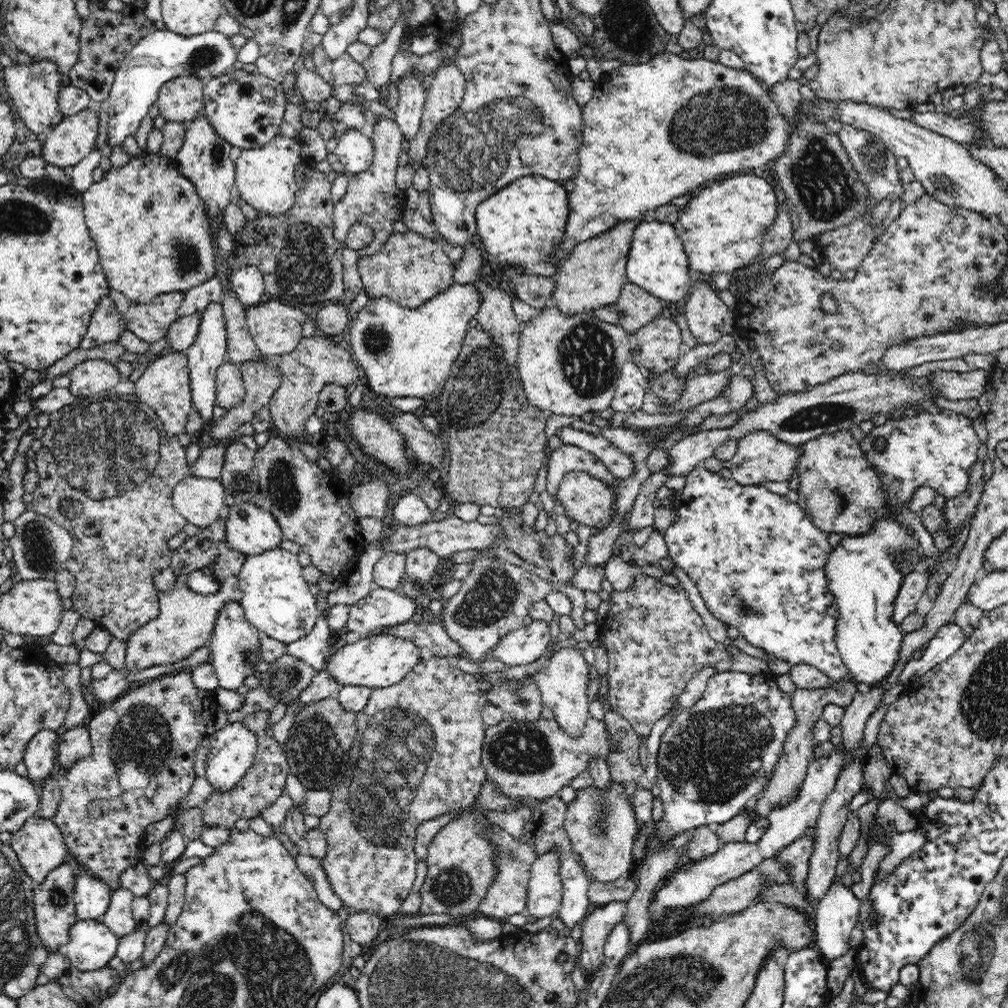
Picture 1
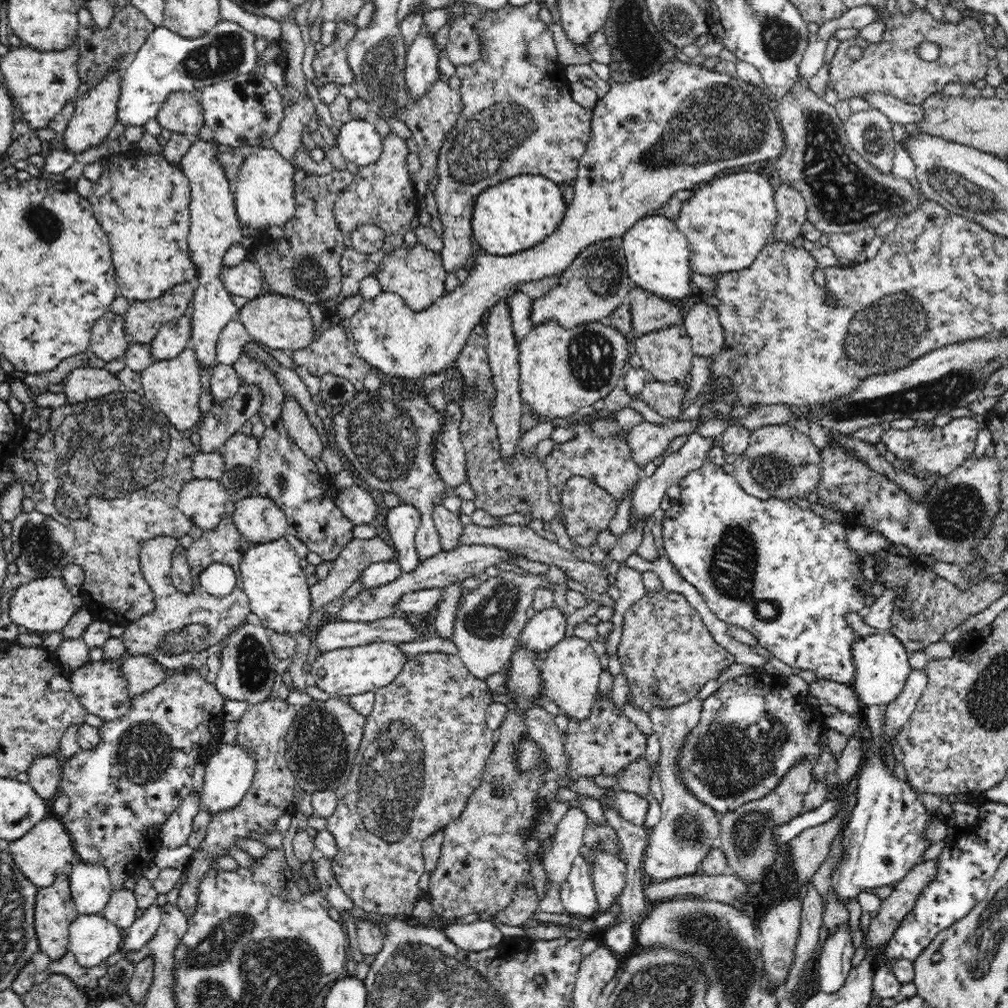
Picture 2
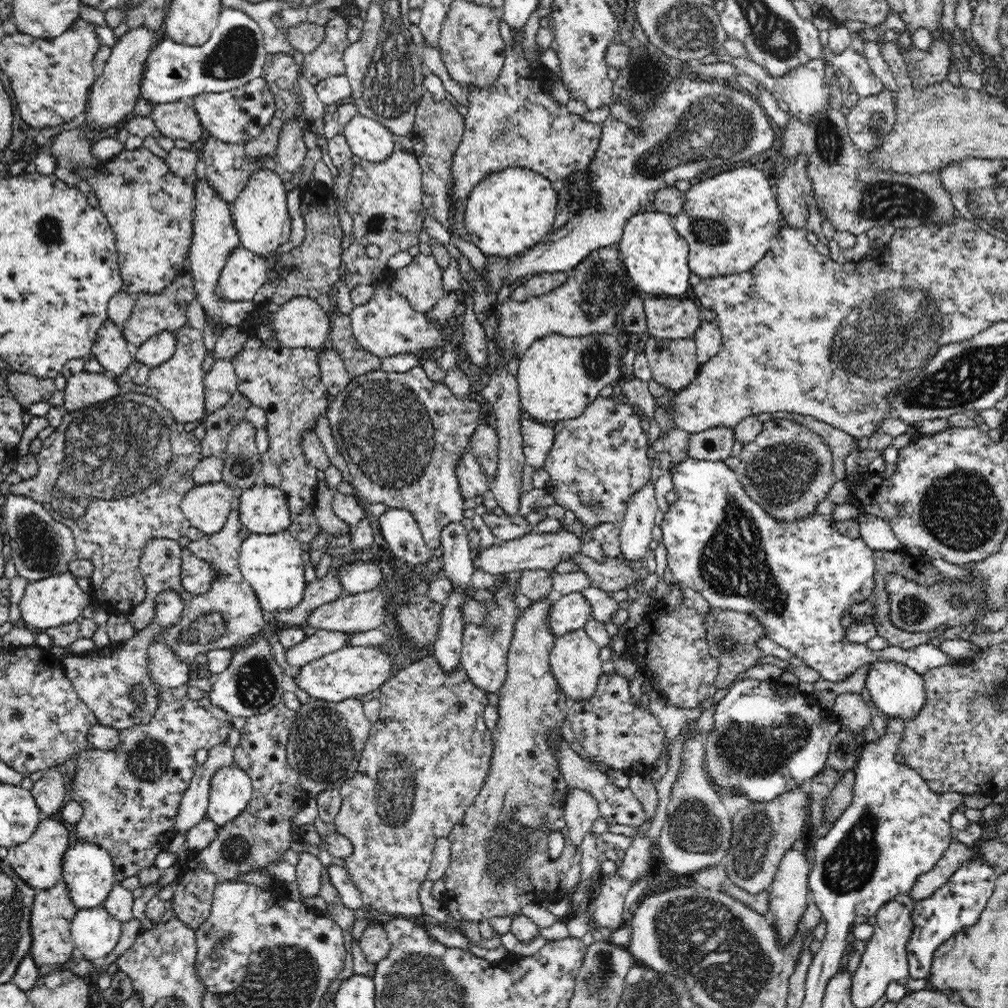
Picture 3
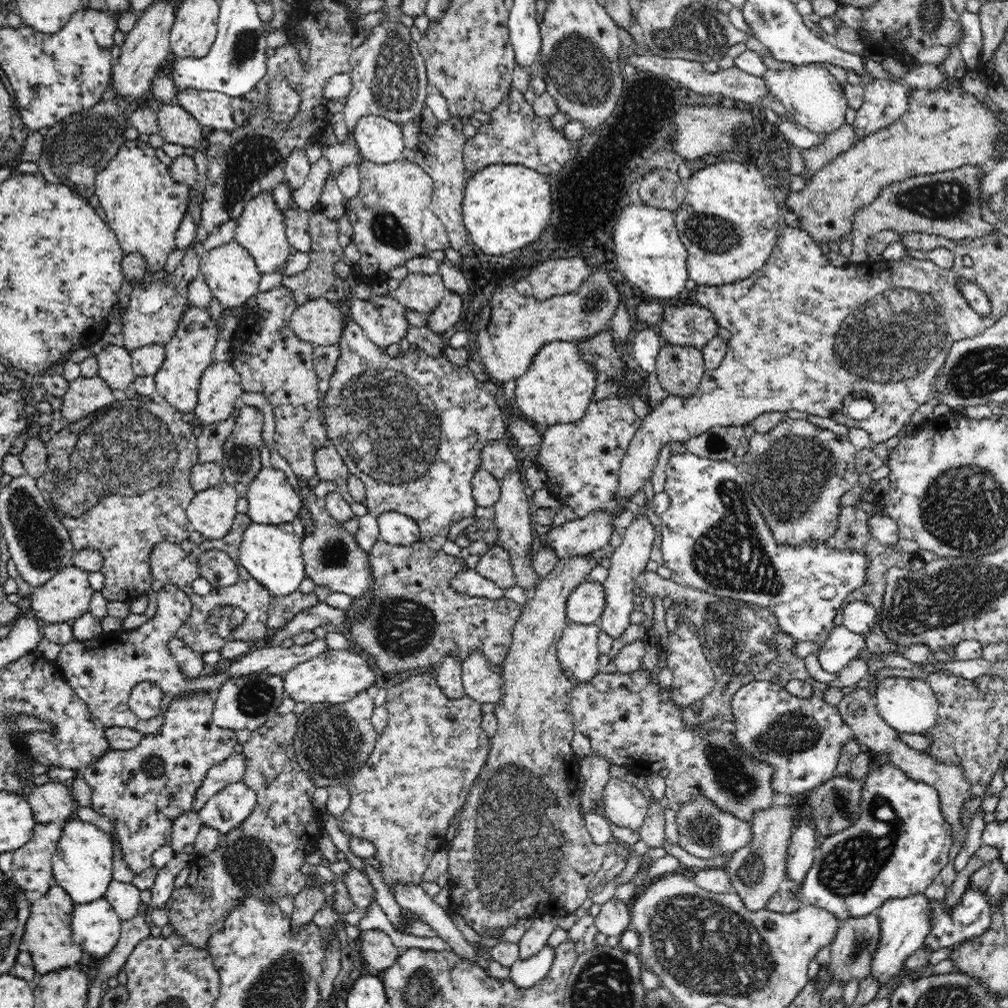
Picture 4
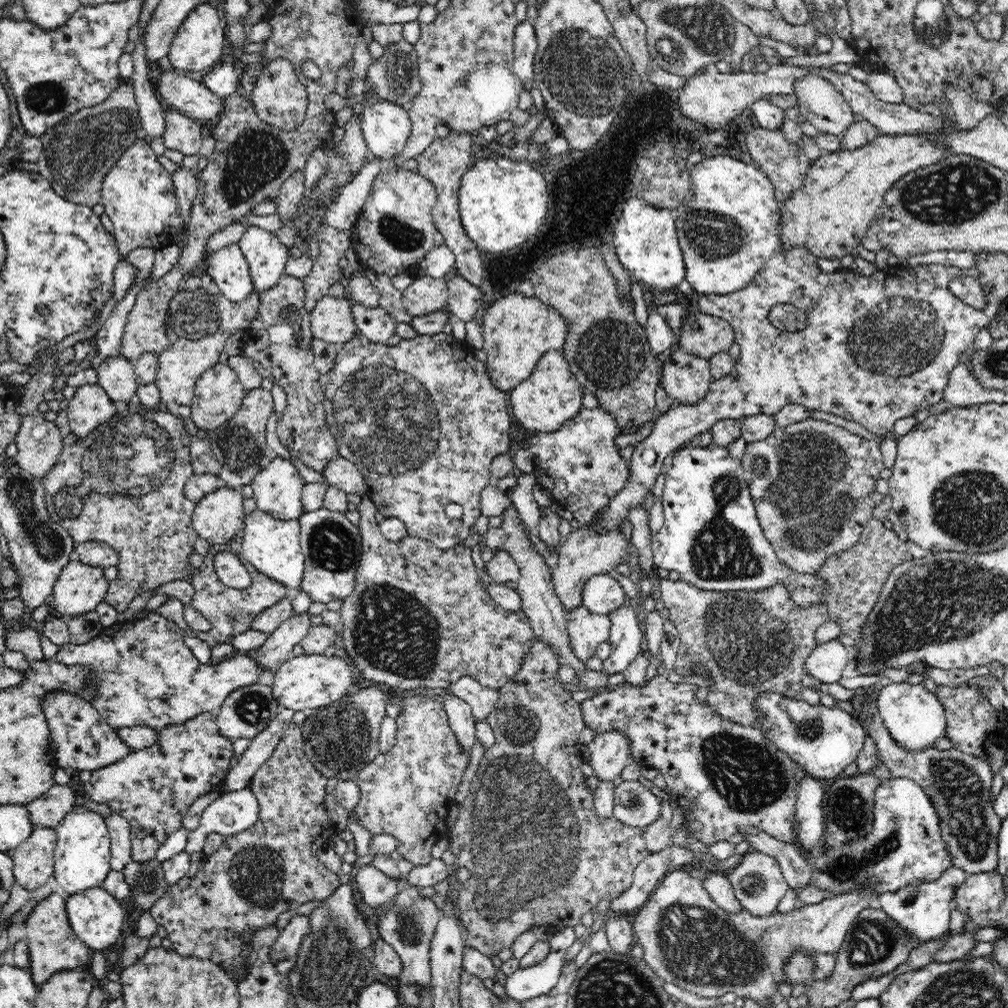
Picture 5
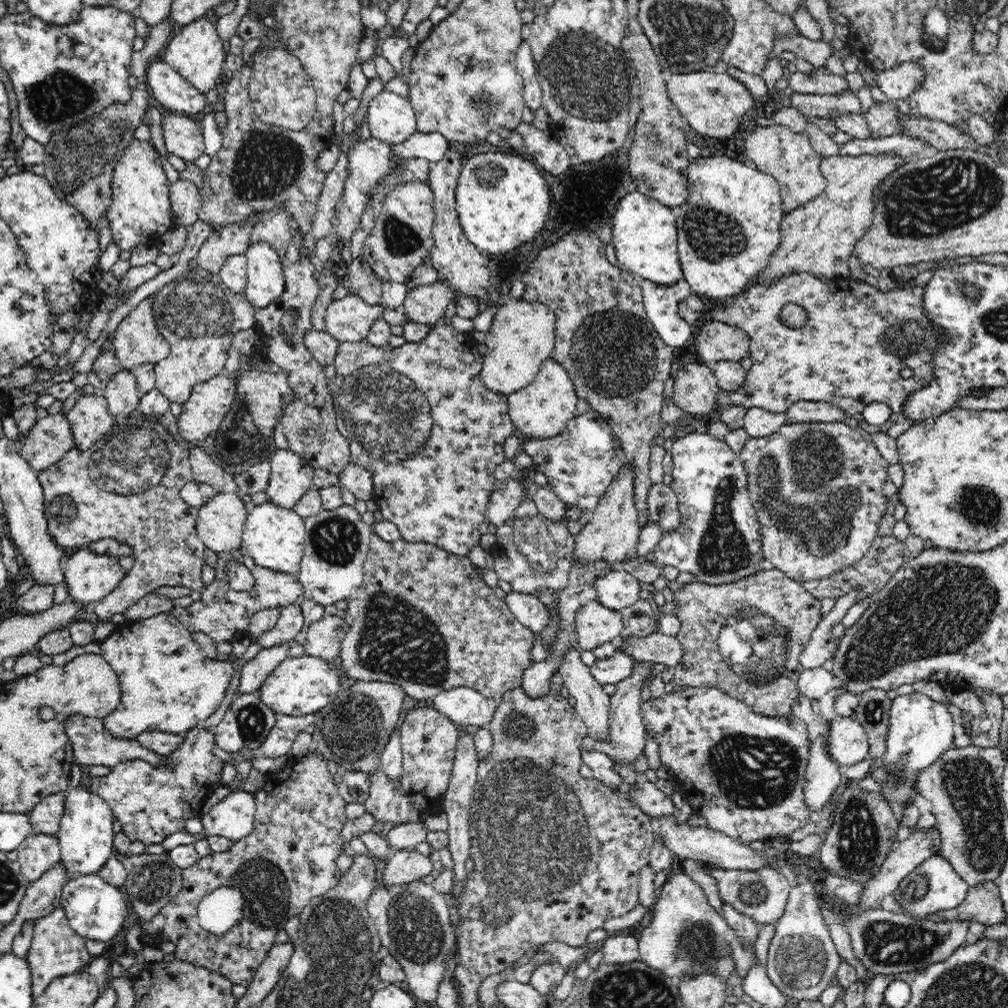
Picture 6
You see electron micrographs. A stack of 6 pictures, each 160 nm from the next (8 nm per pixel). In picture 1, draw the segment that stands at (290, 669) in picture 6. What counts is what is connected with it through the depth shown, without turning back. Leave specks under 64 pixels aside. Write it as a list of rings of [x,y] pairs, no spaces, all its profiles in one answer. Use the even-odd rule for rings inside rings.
[[[372,634],[370,637],[360,639],[352,644],[336,645],[328,658],[323,670],[330,673],[330,677],[338,683],[338,686],[360,685],[371,689],[386,688],[396,684],[408,674],[420,660],[418,648],[410,640],[398,639],[392,635]]]

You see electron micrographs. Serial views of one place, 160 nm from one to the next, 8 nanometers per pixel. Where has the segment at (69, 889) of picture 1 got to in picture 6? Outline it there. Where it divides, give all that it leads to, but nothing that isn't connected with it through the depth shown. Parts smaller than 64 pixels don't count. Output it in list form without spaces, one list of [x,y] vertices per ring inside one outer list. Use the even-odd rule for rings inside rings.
[[[61,907],[38,919],[34,926],[31,948],[25,957],[33,979],[34,1001],[44,994],[54,979],[78,973],[86,968],[94,957],[88,952],[85,942],[86,940],[70,928],[65,911]]]

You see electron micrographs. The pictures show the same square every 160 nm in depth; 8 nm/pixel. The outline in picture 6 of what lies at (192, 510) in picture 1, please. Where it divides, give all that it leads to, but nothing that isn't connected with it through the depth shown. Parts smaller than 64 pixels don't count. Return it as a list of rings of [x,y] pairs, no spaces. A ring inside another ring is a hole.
[[[218,493],[199,509],[198,538],[216,554],[241,548],[248,512],[238,495]]]

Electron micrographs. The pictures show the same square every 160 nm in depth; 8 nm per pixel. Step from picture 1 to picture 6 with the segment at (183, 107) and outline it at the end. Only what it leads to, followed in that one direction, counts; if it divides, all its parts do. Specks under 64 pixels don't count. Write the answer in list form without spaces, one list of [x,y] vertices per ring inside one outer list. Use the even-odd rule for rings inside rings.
[[[165,112],[162,120],[162,134],[167,151],[185,162],[194,162],[205,153],[200,125],[181,114]]]

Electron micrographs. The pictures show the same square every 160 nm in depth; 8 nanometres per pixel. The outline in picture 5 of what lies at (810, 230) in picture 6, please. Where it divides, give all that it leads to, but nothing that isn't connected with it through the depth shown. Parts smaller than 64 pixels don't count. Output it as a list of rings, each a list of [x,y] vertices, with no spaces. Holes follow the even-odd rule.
[[[884,134],[878,135],[863,147],[835,153],[823,152],[809,168],[805,186],[793,192],[793,195],[784,201],[784,207],[781,209],[782,253],[800,247],[806,249],[810,255],[816,256],[817,260],[836,260],[848,256],[853,248],[861,244],[861,237],[868,232],[868,228],[878,217],[884,207],[884,196],[894,186],[894,182],[908,172],[936,164],[948,154],[946,149],[934,145],[930,139],[920,135]]]

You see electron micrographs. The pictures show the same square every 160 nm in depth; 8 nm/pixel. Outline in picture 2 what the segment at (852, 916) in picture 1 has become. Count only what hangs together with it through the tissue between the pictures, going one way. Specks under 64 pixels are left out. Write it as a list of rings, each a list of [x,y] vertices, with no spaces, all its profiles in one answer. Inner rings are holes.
[[[846,926],[834,930],[828,940],[820,945],[818,982],[821,992],[826,994],[840,992],[840,988],[843,988],[846,978],[853,970],[854,954],[852,936]]]

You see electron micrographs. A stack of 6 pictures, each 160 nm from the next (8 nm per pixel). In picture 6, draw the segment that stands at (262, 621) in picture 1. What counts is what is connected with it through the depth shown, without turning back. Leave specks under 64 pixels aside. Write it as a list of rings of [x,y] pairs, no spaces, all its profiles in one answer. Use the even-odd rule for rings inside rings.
[[[272,502],[251,505],[243,530],[241,548],[254,563],[275,572],[297,576],[305,549],[305,522],[293,509],[278,507]]]

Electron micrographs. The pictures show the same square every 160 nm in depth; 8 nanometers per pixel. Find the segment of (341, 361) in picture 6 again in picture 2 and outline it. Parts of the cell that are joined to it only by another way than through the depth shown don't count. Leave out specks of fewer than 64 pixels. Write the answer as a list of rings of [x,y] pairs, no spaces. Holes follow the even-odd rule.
[[[382,377],[382,382],[376,390],[358,390],[348,402],[344,403],[342,411],[333,417],[333,425],[336,431],[336,444],[354,467],[358,479],[362,479],[372,489],[397,495],[402,500],[401,504],[414,506],[420,512],[420,526],[415,534],[415,545],[422,562],[441,551],[441,542],[433,516],[434,508],[444,506],[447,485],[436,469],[434,452],[438,436],[444,432],[445,420],[449,416],[446,408],[440,411],[430,405],[424,390],[418,390],[415,386],[414,382]]]

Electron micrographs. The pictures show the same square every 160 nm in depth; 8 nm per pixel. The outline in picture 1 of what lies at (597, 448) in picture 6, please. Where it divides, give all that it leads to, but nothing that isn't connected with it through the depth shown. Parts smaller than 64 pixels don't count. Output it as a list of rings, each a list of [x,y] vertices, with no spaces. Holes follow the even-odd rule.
[[[562,445],[552,450],[546,468],[546,491],[554,497],[564,476],[570,472],[584,472],[613,488],[617,479],[594,454],[572,445]]]

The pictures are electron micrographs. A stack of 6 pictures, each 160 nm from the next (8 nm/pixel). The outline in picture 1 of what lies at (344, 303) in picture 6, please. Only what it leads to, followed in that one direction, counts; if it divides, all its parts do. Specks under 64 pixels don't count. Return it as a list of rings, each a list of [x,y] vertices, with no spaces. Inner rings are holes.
[[[278,300],[244,305],[247,325],[262,354],[280,356],[292,352],[302,340],[306,315]]]

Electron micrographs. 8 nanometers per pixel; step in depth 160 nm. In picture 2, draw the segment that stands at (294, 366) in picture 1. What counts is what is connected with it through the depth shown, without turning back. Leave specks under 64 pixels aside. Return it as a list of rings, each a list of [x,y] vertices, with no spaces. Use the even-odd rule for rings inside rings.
[[[341,323],[333,324],[328,329],[321,329],[316,336],[315,341],[306,348],[294,351],[292,360],[304,368],[308,368],[308,372],[314,376],[322,376],[326,372],[335,374],[342,378],[346,378],[352,382],[355,389],[364,390],[364,379],[372,368],[359,354],[355,343],[348,339],[348,335]],[[288,396],[285,400],[285,407],[282,409],[281,415],[288,435],[299,448],[299,451],[315,463],[322,460],[325,448],[318,432],[294,397]]]

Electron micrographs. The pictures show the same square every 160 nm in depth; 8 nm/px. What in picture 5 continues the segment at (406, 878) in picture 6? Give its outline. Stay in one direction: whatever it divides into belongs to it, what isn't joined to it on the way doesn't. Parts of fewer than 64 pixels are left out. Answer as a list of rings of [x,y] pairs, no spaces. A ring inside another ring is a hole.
[[[363,865],[359,868],[355,886],[362,894],[366,906],[378,908],[388,903],[398,892],[402,882],[378,870],[374,865]]]

